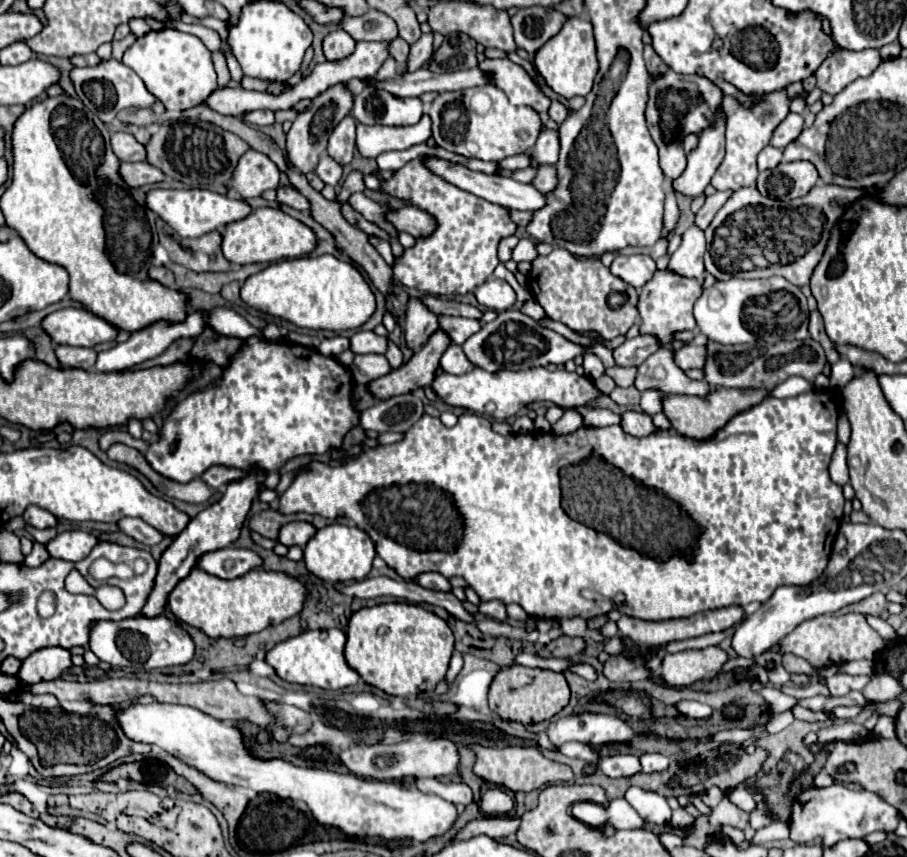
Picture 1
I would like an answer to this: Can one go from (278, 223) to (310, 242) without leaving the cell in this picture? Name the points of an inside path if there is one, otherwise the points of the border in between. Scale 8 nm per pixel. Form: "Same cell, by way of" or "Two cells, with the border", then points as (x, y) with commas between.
Same cell, by way of (293, 233)

